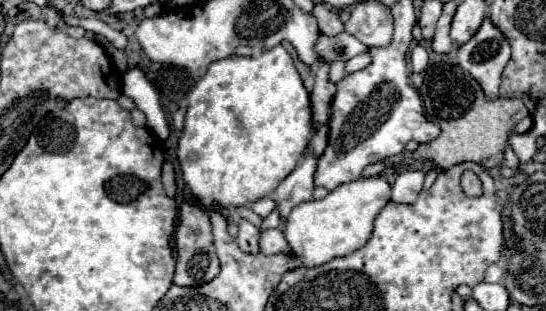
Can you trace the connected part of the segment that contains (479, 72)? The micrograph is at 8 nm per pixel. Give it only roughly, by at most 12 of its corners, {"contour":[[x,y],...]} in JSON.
{"contour":[[488,18],[460,46],[460,68],[498,98],[510,60],[504,34]]}

